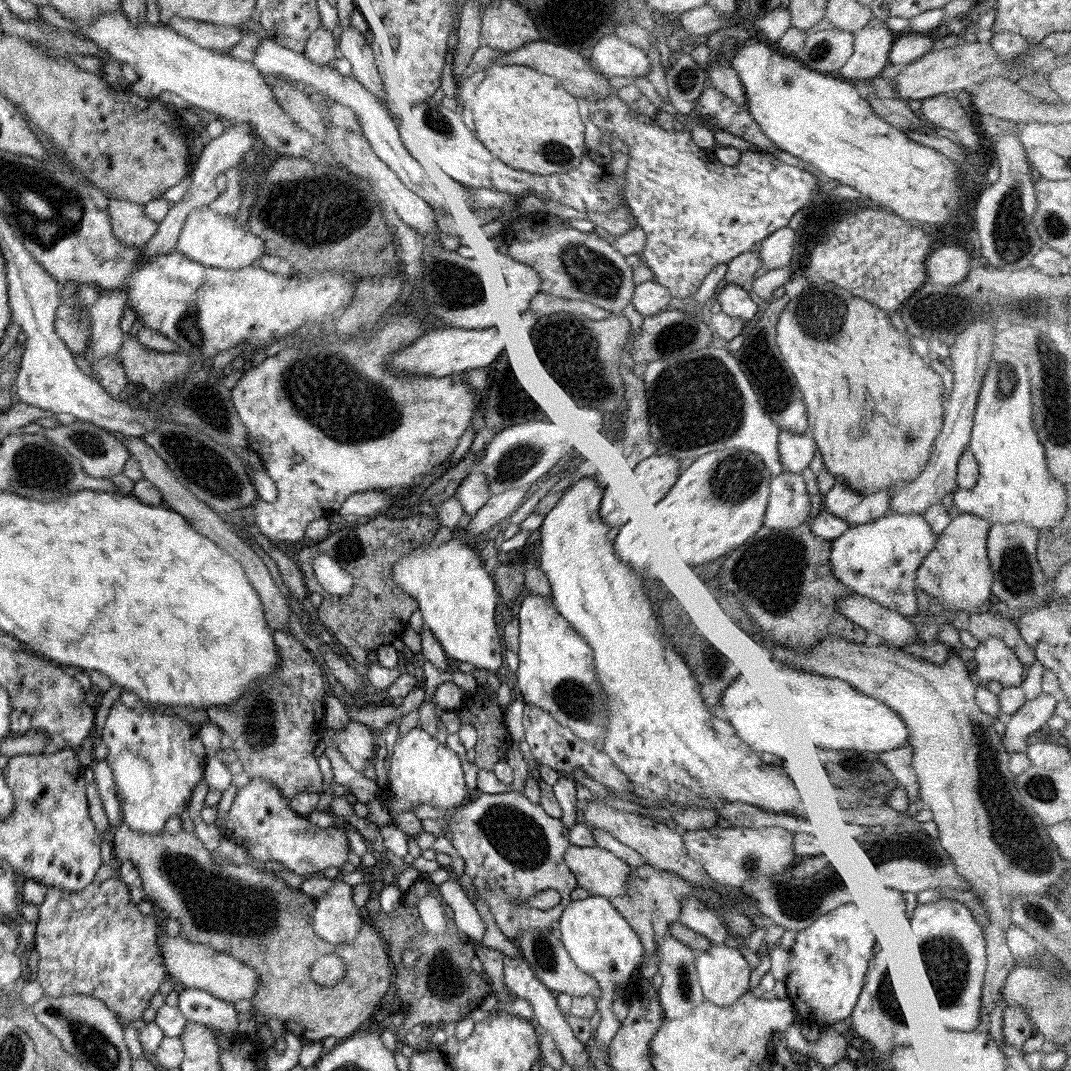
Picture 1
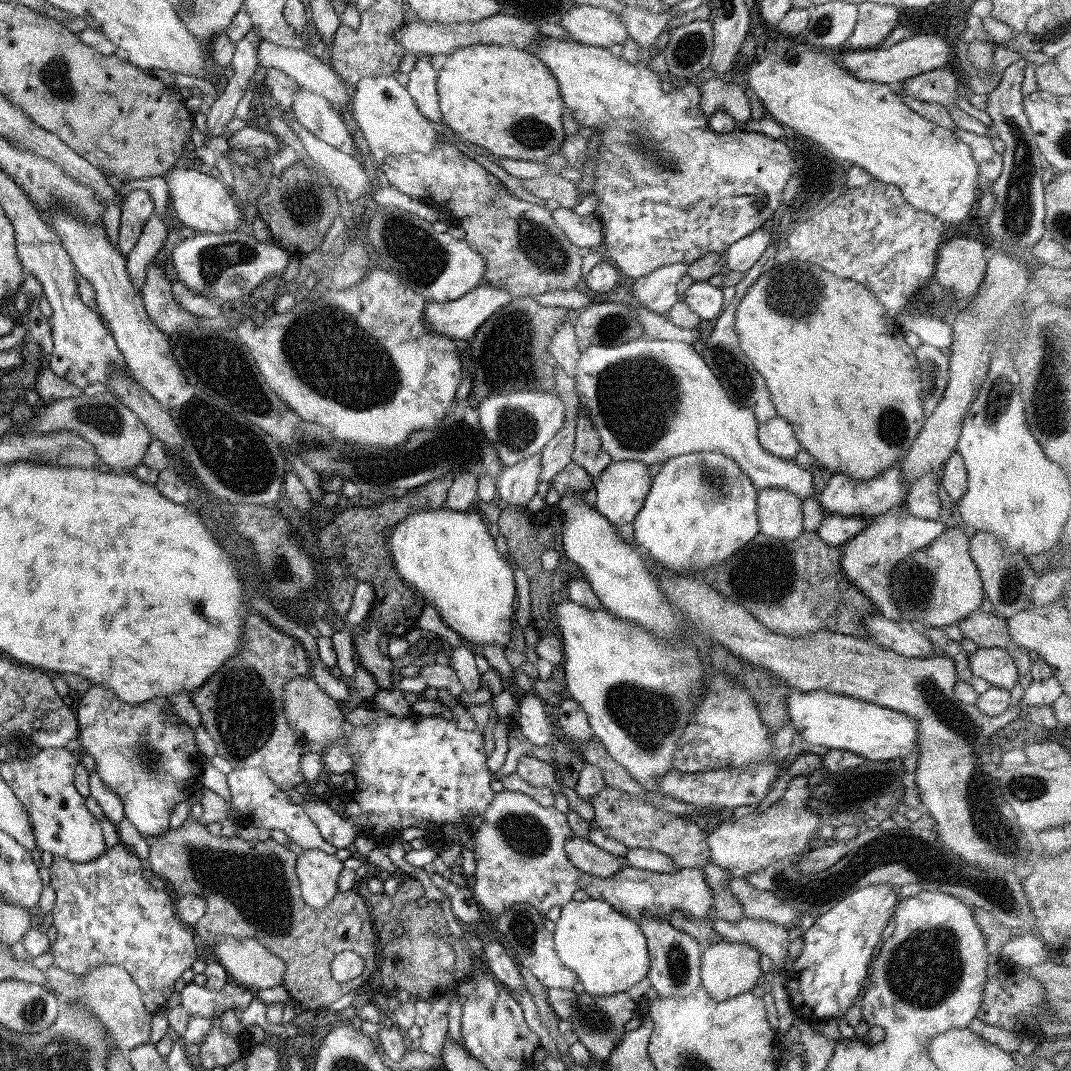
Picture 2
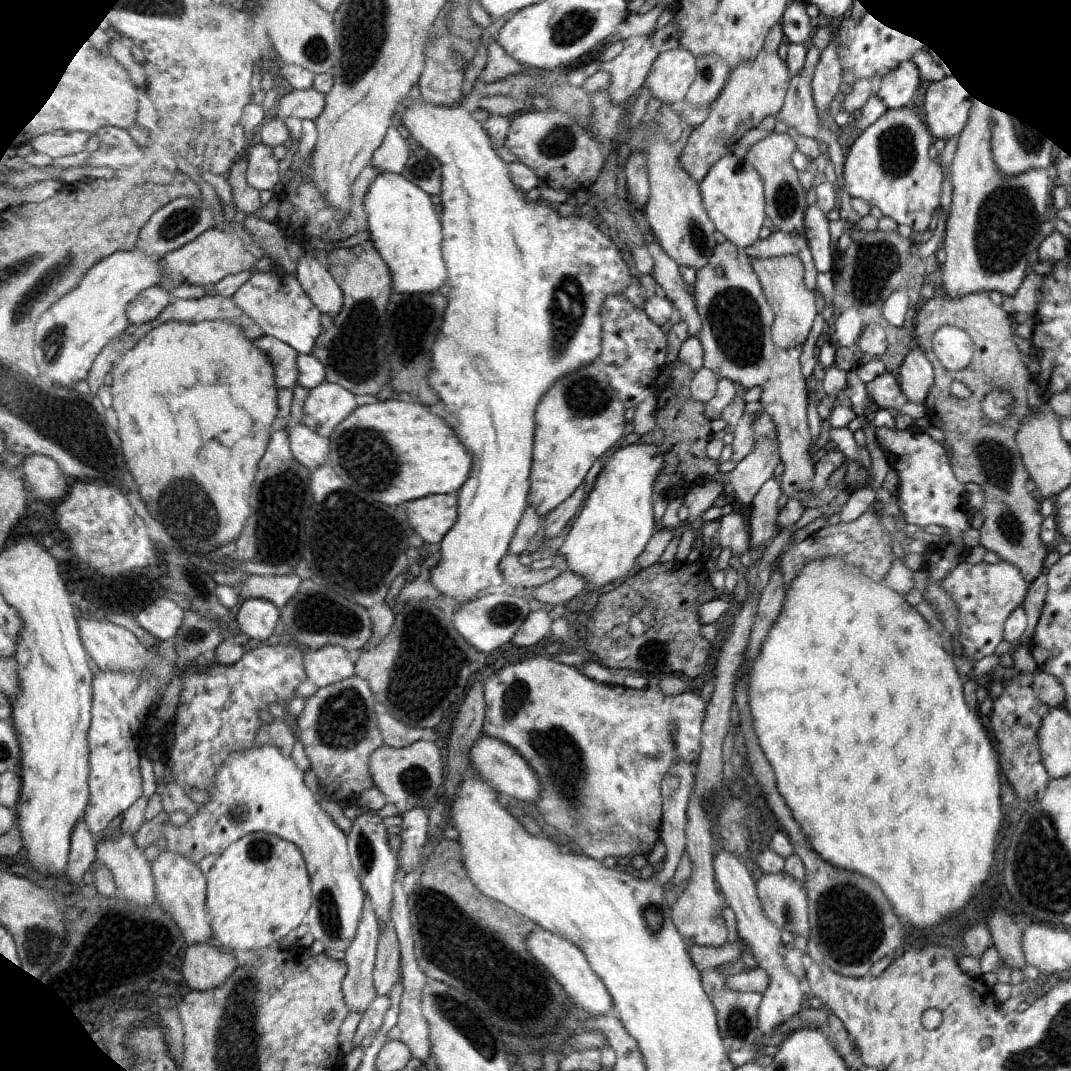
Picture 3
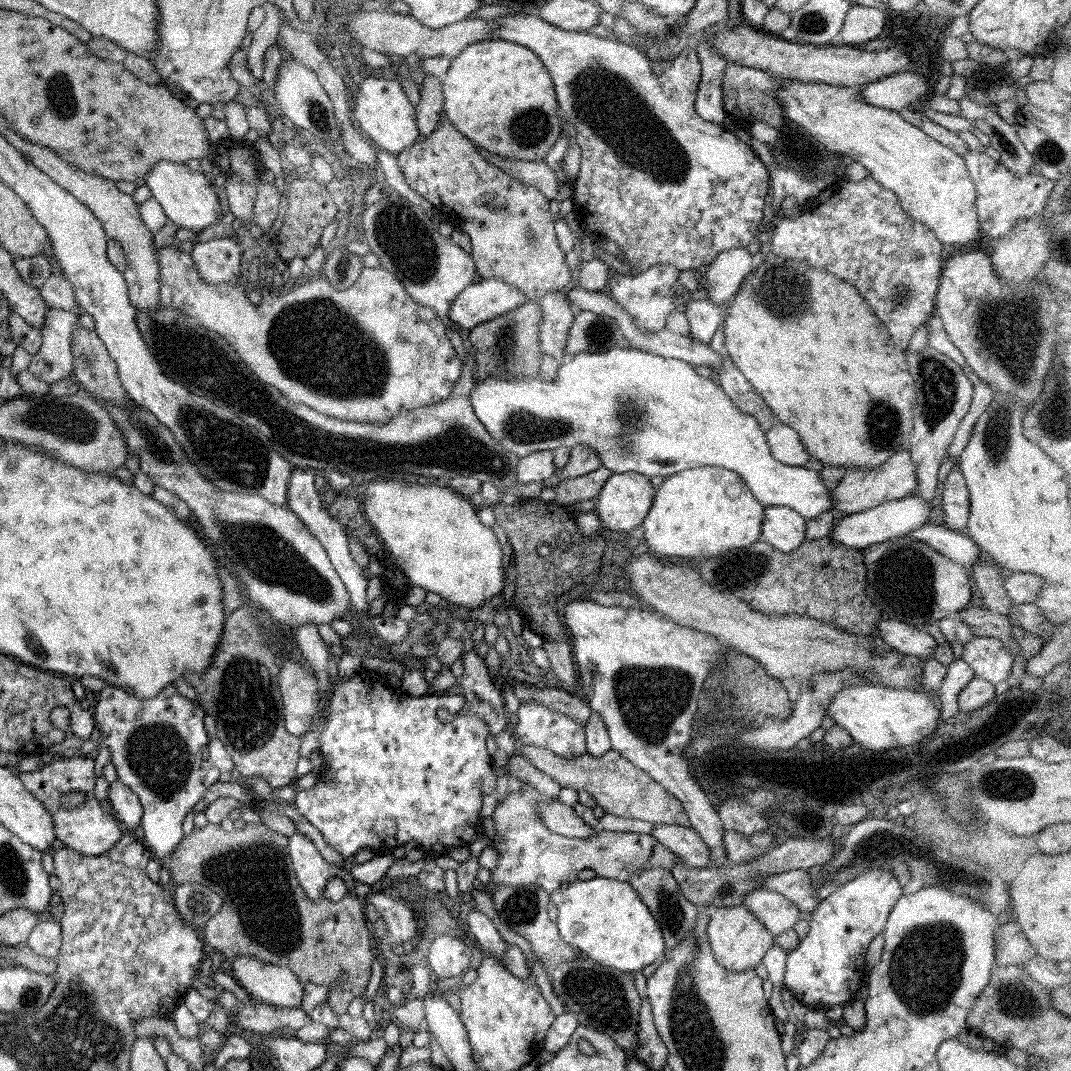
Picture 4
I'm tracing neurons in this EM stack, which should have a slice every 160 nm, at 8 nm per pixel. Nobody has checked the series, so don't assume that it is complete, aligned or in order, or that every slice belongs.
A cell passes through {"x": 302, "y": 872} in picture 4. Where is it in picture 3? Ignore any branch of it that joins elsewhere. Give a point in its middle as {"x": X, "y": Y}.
{"x": 916, "y": 374}

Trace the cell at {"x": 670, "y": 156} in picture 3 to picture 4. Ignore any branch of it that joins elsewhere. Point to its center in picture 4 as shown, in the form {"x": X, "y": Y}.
{"x": 561, "y": 819}

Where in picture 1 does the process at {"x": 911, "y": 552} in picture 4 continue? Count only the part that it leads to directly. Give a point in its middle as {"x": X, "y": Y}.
{"x": 959, "y": 574}

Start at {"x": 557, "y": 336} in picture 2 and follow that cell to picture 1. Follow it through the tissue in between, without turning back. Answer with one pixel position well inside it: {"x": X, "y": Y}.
{"x": 637, "y": 449}

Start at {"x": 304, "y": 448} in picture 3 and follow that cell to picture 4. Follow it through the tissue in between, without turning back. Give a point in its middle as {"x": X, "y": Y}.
{"x": 785, "y": 443}

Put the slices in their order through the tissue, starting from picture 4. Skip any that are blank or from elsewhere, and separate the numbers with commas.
4, 2, 1, 3

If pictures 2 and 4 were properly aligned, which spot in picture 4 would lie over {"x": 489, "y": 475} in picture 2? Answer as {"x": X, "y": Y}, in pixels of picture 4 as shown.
{"x": 487, "y": 472}

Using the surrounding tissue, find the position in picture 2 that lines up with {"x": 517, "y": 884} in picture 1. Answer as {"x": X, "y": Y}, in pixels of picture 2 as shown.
{"x": 518, "y": 879}

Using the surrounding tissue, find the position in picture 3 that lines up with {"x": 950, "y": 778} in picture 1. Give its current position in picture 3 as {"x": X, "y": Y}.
{"x": 373, "y": 115}

